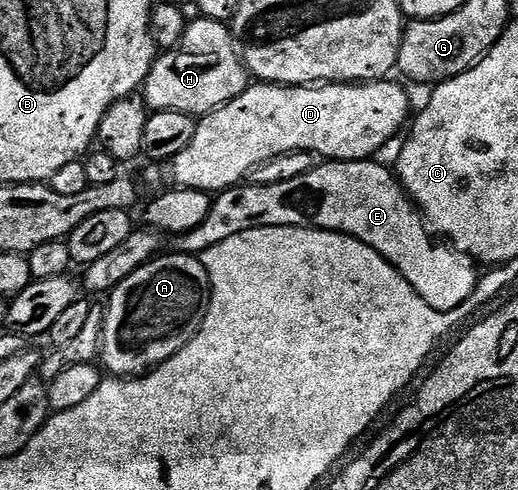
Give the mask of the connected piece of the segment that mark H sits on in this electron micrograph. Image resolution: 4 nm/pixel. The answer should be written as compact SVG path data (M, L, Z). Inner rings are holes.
M200 17L197 21L186 24L183 37L173 49L164 50L153 62L151 71L147 75L143 86L143 96L146 105L153 111L179 111L200 119L205 114L225 105L231 99L235 99L251 84L251 74L245 68L245 62L241 60L239 46L233 39L230 26L224 21L212 21L206 17Z

